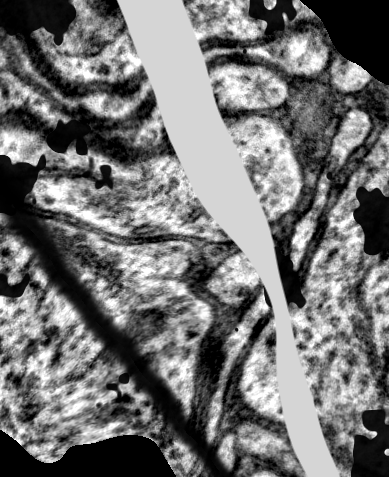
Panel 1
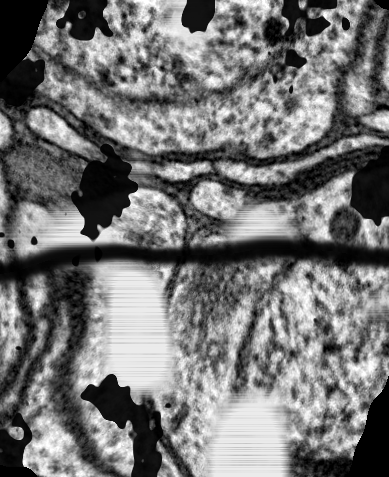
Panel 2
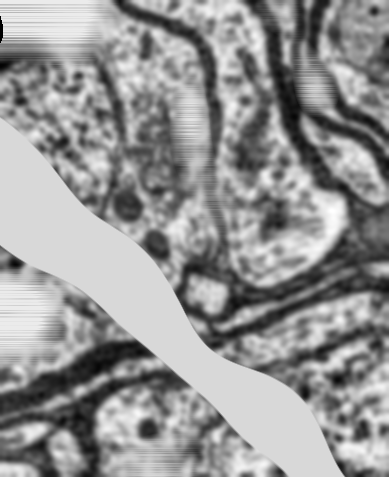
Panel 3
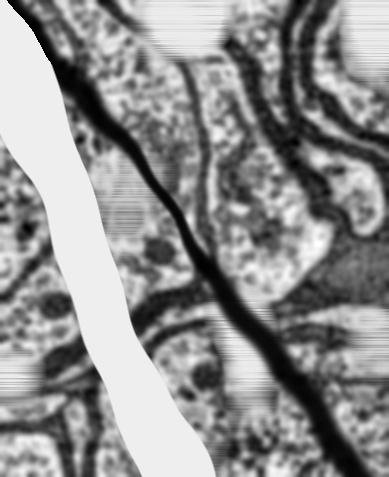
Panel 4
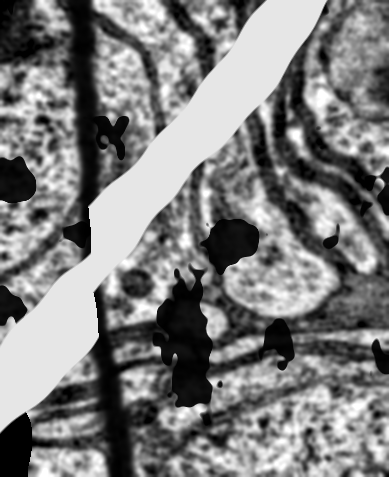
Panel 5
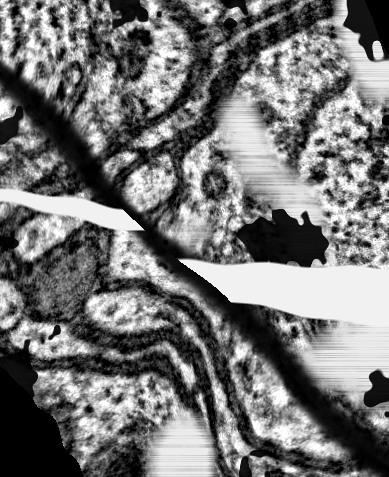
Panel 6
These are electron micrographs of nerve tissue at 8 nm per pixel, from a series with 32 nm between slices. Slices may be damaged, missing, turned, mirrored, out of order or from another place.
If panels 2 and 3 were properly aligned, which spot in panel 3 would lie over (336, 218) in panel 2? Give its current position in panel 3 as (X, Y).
(61, 333)

